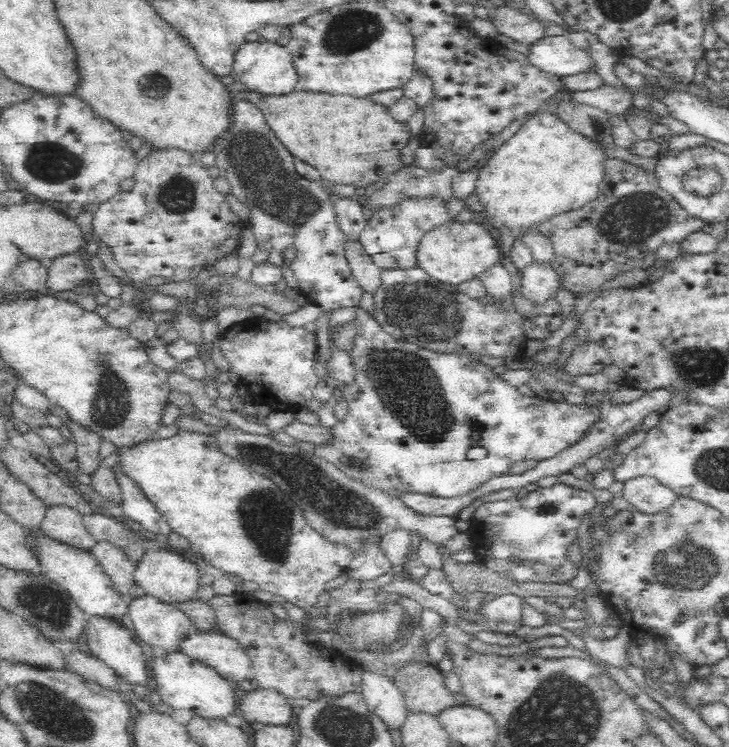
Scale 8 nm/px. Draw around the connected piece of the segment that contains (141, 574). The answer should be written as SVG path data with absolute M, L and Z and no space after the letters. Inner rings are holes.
M160 545L156 549L145 549L140 560L136 562L133 577L136 584L146 591L146 595L173 603L197 598L196 591L200 586L198 571L196 564L186 560L181 551Z

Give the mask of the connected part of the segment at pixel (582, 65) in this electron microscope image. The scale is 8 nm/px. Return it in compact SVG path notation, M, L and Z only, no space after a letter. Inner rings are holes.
M568 35L548 36L535 43L534 47L530 47L527 58L540 70L559 77L592 72L596 66L590 52L576 48Z

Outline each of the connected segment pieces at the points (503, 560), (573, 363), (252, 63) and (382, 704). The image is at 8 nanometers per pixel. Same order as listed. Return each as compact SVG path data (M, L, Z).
M562 482L550 487L537 486L524 498L508 498L484 502L473 512L470 520L471 548L476 553L478 562L492 572L510 578L514 582L546 582L548 584L566 584L577 575L578 566L568 558L572 542L576 542L580 518L586 511L597 509L598 503L590 491L578 489Z
M600 345L575 347L566 360L564 369L568 375L580 376L603 372L603 368L611 363L607 350Z
M259 40L246 42L241 50L238 50L234 58L232 74L240 82L246 85L248 90L255 90L264 95L282 96L292 94L298 84L298 71L294 67L291 53L284 46Z
M363 670L359 693L368 709L374 711L388 725L389 730L399 730L407 711L402 691L389 676Z

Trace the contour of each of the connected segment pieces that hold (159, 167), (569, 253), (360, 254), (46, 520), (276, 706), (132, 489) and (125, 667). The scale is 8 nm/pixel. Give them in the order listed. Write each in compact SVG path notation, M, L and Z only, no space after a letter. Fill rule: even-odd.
M176 147L155 148L137 162L132 179L132 190L118 191L110 200L94 207L88 220L92 224L88 224L87 229L112 250L116 266L126 272L135 286L152 276L164 278L166 282L196 282L200 274L213 270L222 258L237 252L246 222L231 209L225 195L214 187L209 170L196 154Z
M608 158L605 171L598 198L578 210L557 214L541 220L534 226L536 231L550 237L554 251L554 258L550 263L558 273L561 287L575 295L594 291L622 272L644 267L647 263L646 256L650 256L664 245L680 245L684 238L694 232L700 232L707 223L688 214L674 197L662 190L654 170L644 170L618 158Z
M345 237L344 250L356 281L363 289L373 294L380 284L382 268L374 264L372 257L366 252L359 238Z
M63 504L47 506L39 531L49 538L89 550L97 541L86 531L82 515Z
M257 688L246 694L238 694L237 712L248 722L266 725L288 725L292 718L290 700L276 690Z
M118 463L112 466L112 474L121 492L120 503L123 506L123 519L132 519L148 532L168 536L172 532L170 526L157 511L154 503L144 495L138 481L126 475L121 464Z
M110 615L89 616L83 628L83 637L86 638L86 648L90 648L92 654L112 667L116 674L122 674L128 682L147 684L147 670L144 656L138 642L132 639L132 632L124 626L121 619Z

